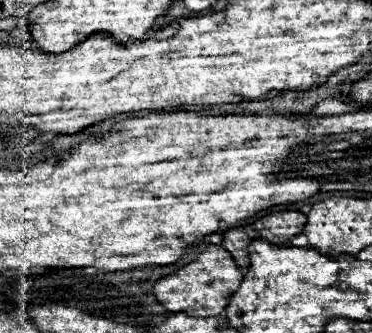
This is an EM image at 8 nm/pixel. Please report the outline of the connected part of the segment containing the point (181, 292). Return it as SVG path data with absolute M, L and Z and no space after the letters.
M207 246L199 260L185 266L185 274L179 272L161 278L155 284L155 296L167 308L167 312L173 314L185 312L191 316L219 316L227 308L229 298L237 292L239 284L243 282L243 276L243 270L237 268L237 262L223 246Z

